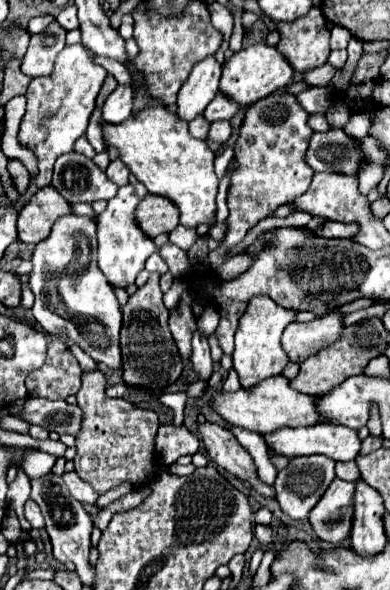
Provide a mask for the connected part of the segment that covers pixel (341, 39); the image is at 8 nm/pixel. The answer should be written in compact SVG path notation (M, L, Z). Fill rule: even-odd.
M334 26L334 28L332 28L330 46L332 46L334 50L338 50L338 48L346 48L350 38L352 38L352 36L350 36L350 32L348 32L346 28L342 28L342 26Z

